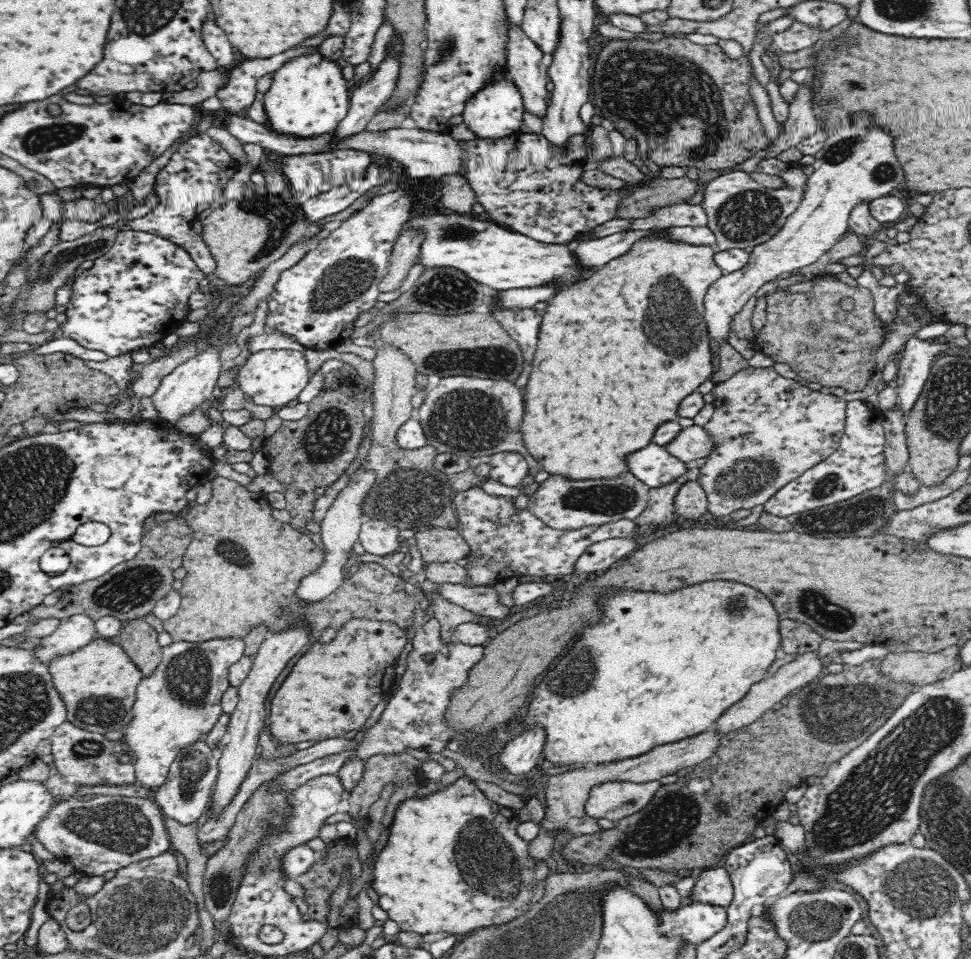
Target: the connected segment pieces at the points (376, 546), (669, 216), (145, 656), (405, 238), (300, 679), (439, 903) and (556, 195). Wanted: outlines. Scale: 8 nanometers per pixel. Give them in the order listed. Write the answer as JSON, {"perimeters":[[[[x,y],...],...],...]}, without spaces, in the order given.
{"perimeters":[[[[370,519],[361,525],[358,541],[364,548],[364,552],[374,556],[386,556],[395,553],[402,548],[400,528],[388,521]]],[[[686,203],[659,208],[651,217],[632,220],[627,231],[652,231],[655,227],[668,229],[669,227],[686,228],[686,226],[694,228],[707,226],[706,213],[700,205]]],[[[144,618],[125,622],[117,640],[129,659],[143,672],[150,676],[161,660],[161,647],[157,642],[158,633]]],[[[401,232],[394,243],[386,274],[378,284],[382,293],[394,292],[403,285],[408,271],[414,266],[418,257],[420,240],[422,235],[419,232]]],[[[350,619],[338,630],[334,641],[324,644],[316,641],[296,662],[288,678],[277,690],[270,706],[270,732],[275,740],[282,742],[304,742],[316,740],[317,743],[328,738],[344,737],[350,730],[357,730],[366,719],[377,713],[378,702],[390,692],[394,684],[396,658],[406,646],[406,632],[392,621],[372,619]]],[[[463,775],[444,789],[436,790],[425,796],[406,798],[396,807],[386,843],[374,860],[374,878],[370,892],[377,901],[376,906],[386,911],[389,919],[393,920],[400,930],[417,932],[420,935],[465,935],[467,932],[485,927],[510,923],[521,914],[525,914],[532,907],[532,902],[538,902],[544,896],[544,880],[548,874],[553,872],[552,864],[542,863],[542,861],[535,865],[532,863],[532,859],[528,855],[528,841],[522,840],[516,835],[516,827],[519,824],[517,812],[488,798],[477,782],[478,780]]],[[[230,115],[221,126],[241,143],[258,144],[266,151],[275,150],[285,155],[303,155],[332,152],[336,149],[360,149],[370,156],[384,156],[388,160],[400,161],[404,175],[403,184],[435,182],[446,174],[463,172],[473,188],[475,198],[484,211],[498,226],[532,237],[546,244],[564,244],[574,236],[591,232],[614,219],[620,195],[612,189],[599,189],[580,181],[580,162],[570,163],[565,158],[565,149],[552,144],[542,133],[526,134],[519,131],[502,138],[476,138],[457,141],[450,134],[436,134],[414,128],[394,127],[382,132],[362,130],[352,136],[335,136],[326,132],[310,138],[299,138],[295,134],[283,134],[271,130],[245,116]]]]}

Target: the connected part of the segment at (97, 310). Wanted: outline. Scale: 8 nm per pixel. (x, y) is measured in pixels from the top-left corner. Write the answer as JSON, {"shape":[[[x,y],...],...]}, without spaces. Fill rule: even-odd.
{"shape":[[[119,227],[110,250],[94,260],[92,268],[79,272],[72,280],[66,322],[59,325],[57,335],[71,338],[84,348],[102,350],[110,358],[131,354],[134,350],[148,351],[167,334],[174,333],[181,324],[189,321],[190,295],[199,291],[204,277],[190,253],[180,245],[149,232]]]}

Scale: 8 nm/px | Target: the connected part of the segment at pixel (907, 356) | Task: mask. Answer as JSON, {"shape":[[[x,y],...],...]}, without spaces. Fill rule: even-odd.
{"shape":[[[912,336],[904,344],[894,382],[897,385],[899,409],[906,412],[916,404],[926,380],[930,376],[935,358],[947,348],[955,348],[954,342],[934,343]]]}

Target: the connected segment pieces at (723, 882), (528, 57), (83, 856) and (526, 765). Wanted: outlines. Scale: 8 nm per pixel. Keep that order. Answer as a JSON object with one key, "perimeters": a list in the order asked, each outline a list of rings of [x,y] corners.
{"perimeters":[[[[723,865],[705,868],[692,890],[693,902],[704,902],[726,908],[733,899],[733,884]]],[[[520,27],[512,28],[508,34],[504,55],[506,55],[507,72],[522,95],[525,110],[543,117],[548,106],[546,98],[550,97],[551,92],[549,92],[550,81],[547,71],[549,65],[543,60],[544,53],[541,48]]],[[[95,795],[83,800],[68,796],[53,804],[32,833],[56,860],[70,863],[80,874],[102,876],[170,850],[165,819],[158,803],[149,799]]],[[[534,727],[504,744],[503,749],[496,754],[498,761],[514,776],[534,773],[537,770],[536,762],[544,750],[544,742],[544,729]]]]}

